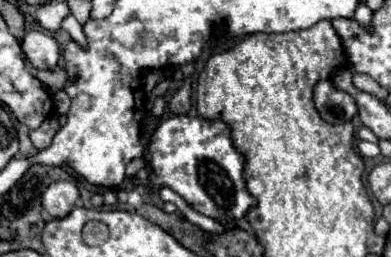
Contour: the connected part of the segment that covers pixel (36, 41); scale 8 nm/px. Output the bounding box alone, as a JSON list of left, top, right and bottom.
[22,32,60,70]

